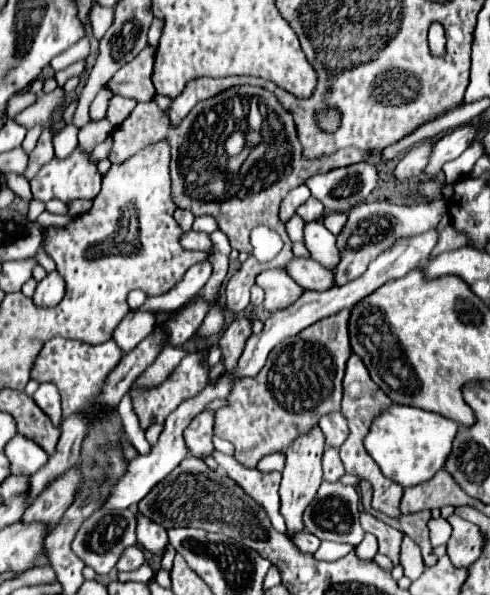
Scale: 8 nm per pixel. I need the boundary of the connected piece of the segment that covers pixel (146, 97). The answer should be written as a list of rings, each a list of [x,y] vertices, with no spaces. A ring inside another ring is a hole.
[[[149,45],[147,51],[141,51],[141,55],[135,57],[135,61],[121,67],[115,77],[107,83],[111,91],[119,91],[123,97],[131,97],[135,101],[153,101],[155,99],[155,87],[151,83],[151,71],[155,61],[155,49]]]

